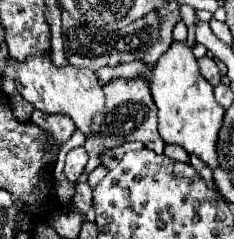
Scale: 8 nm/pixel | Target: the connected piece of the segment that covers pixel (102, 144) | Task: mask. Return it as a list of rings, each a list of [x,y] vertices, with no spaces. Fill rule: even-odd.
[[[114,79],[112,83],[108,83],[104,87],[104,95],[106,95],[106,103],[104,109],[94,117],[94,135],[86,137],[86,151],[90,155],[90,161],[86,165],[86,173],[92,173],[98,165],[100,165],[100,153],[110,149],[110,147],[118,147],[122,143],[128,141],[142,141],[148,149],[152,149],[154,153],[162,153],[164,149],[164,141],[160,139],[158,131],[156,131],[156,105],[152,101],[150,95],[150,83],[146,79]]]

